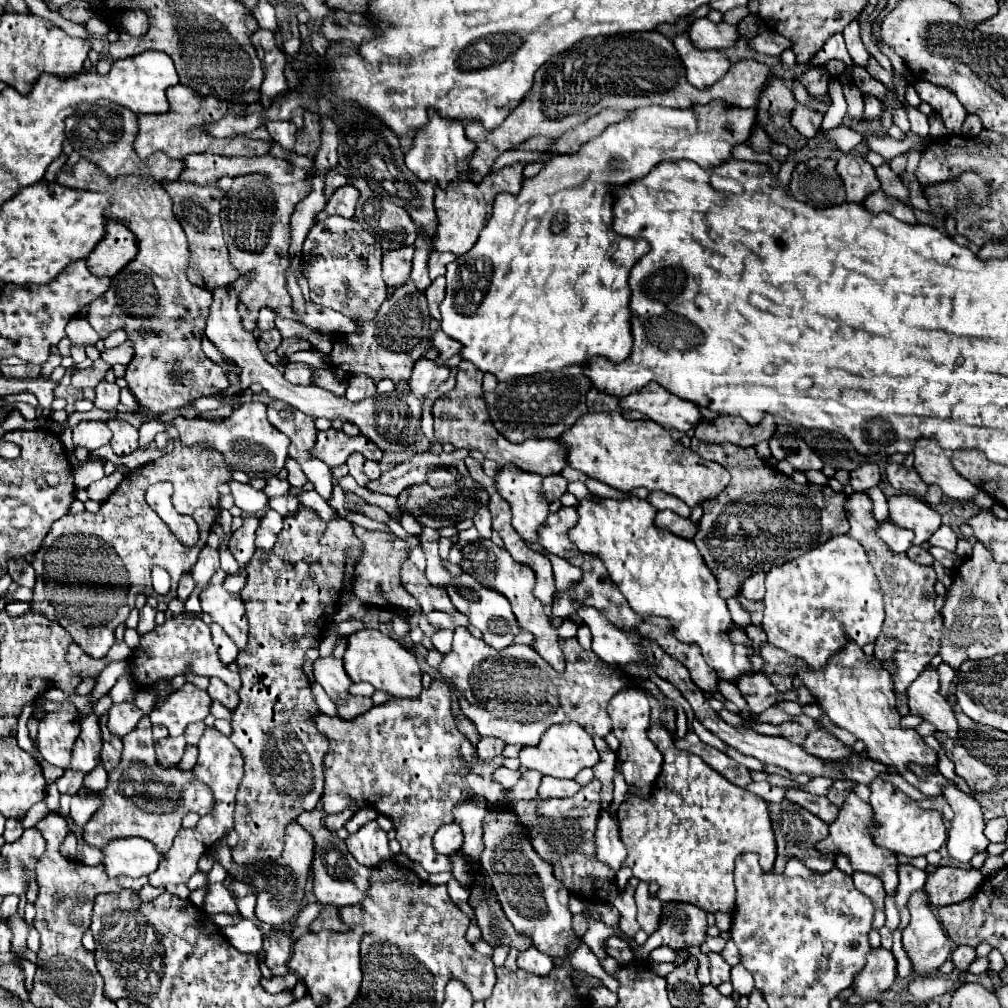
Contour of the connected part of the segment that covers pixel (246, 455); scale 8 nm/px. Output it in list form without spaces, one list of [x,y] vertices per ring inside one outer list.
[[[246,402],[240,404],[236,410],[232,410],[230,418],[224,418],[222,422],[214,420],[188,420],[188,418],[176,418],[174,420],[176,430],[180,432],[180,440],[186,446],[204,446],[210,450],[216,450],[222,454],[222,458],[232,466],[250,478],[264,478],[276,476],[284,468],[284,460],[288,456],[288,444],[290,440],[278,432],[266,418],[266,404],[262,402]]]

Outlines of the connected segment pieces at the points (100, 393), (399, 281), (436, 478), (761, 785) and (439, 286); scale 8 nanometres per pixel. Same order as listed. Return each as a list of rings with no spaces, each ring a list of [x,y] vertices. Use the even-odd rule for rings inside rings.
[[[106,380],[96,386],[96,400],[94,406],[100,410],[116,410],[120,402],[120,388],[118,384],[108,384]]]
[[[406,246],[394,252],[384,252],[382,260],[382,278],[388,286],[402,286],[412,272],[412,254],[414,246]]]
[[[444,468],[428,474],[428,484],[432,488],[442,488],[442,486],[448,486],[448,484],[454,484],[454,482],[456,482],[456,478],[448,470],[444,470]]]
[[[752,781],[746,788],[767,803],[780,803],[785,798],[786,794],[786,790],[773,787],[768,784],[768,782]]]
[[[438,276],[428,288],[426,288],[426,300],[428,300],[428,306],[430,306],[430,314],[432,318],[440,320],[440,302],[444,298],[444,276]]]

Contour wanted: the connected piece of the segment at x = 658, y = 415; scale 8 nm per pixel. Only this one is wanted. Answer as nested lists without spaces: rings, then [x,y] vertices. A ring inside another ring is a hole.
[[[654,380],[638,394],[620,398],[618,404],[624,410],[630,408],[642,412],[646,418],[658,422],[662,428],[678,430],[682,434],[702,420],[696,404],[690,404],[690,400],[682,400],[680,396],[672,394],[668,388]]]

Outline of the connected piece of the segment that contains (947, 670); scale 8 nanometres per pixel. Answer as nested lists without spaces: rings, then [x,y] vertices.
[[[941,663],[937,670],[940,678],[940,693],[948,698],[948,689],[956,676],[956,672],[945,663]]]

